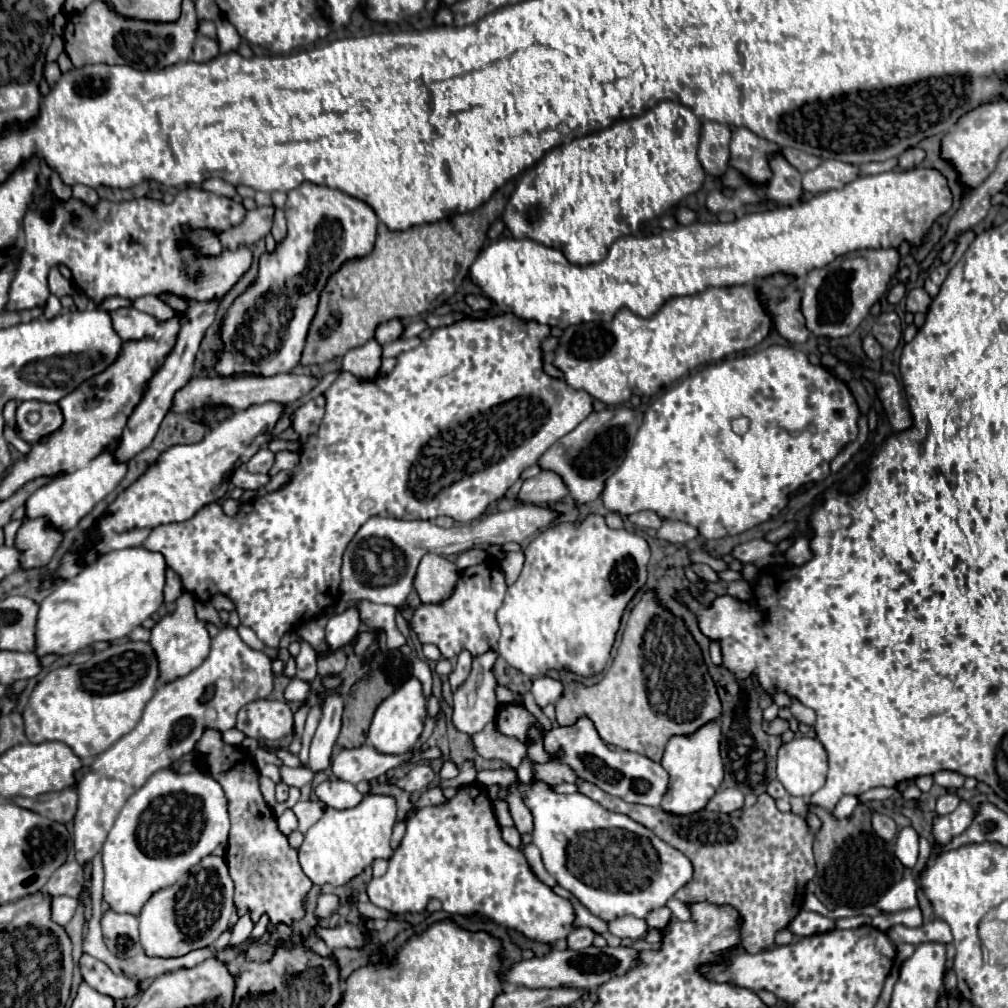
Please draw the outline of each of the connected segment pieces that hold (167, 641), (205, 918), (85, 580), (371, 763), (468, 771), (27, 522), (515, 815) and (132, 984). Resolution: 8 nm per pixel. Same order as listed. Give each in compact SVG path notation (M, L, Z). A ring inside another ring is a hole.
M182 593L182 597L178 597L176 601L176 611L156 623L156 627L152 629L150 645L158 657L158 671L160 671L158 681L160 683L170 683L170 681L176 681L178 677L188 675L208 657L210 637L208 637L204 621L196 617L196 611L190 603L190 593Z
M208 855L168 889L150 897L140 913L140 943L148 957L182 957L194 949L210 947L226 929L234 911L234 883L224 857Z
M130 547L122 551L110 551L90 563L82 573L58 585L42 603L38 611L38 625L36 625L36 643L34 653L38 659L44 655L70 655L76 653L96 641L116 641L126 637L134 627L142 625L152 613L162 605L162 589L164 589L164 571L166 561L160 553L148 551L144 547Z
M362 745L356 749L342 749L332 759L332 771L338 779L348 783L360 783L360 781L374 781L378 775L386 773L392 767L404 765L404 763L416 763L418 759L434 759L440 757L440 749L422 749L418 753L408 751L404 755L384 755L378 753L370 745Z
M466 761L457 777L451 780L441 780L439 787L441 787L442 789L448 787L458 789L464 785L473 783L476 780L476 776L477 771L474 767L473 762Z
M22 519L16 547L22 551L22 567L26 569L46 565L62 541L62 535L54 527L46 527L46 521L48 519Z
M500 787L498 791L498 799L506 801L512 813L512 819L516 823L516 829L522 833L530 833L532 831L532 813L530 809L524 805L522 797L518 793L510 793L508 787Z
M82 955L80 959L80 971L84 981L94 987L98 993L112 997L114 1001L122 1001L122 999L130 999L134 995L138 995L142 991L140 983L136 983L134 979L128 979L124 975L116 975L112 973L102 961L90 957L90 955Z

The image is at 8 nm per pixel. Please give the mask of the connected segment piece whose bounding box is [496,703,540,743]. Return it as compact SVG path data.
M514 703L500 707L496 723L498 723L500 733L504 733L508 737L516 737L522 743L526 743L526 731L530 725L540 727L538 721L526 711L526 707L514 705Z

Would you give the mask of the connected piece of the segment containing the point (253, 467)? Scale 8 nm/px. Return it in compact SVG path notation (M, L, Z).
M262 447L248 463L246 463L246 469L252 471L252 473L268 473L270 467L274 465L274 453L266 447Z

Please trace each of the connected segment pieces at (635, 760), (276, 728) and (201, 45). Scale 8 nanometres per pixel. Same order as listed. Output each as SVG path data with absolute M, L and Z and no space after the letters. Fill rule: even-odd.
M580 717L570 727L554 727L550 731L542 729L542 735L544 735L544 747L548 753L552 753L554 761L568 763L580 779L592 781L606 793L616 795L624 801L640 803L640 805L648 805L648 807L660 807L660 801L668 789L668 773L664 771L664 767L656 761L650 761L648 757L644 757L640 753L610 749L600 739L600 735L596 733L590 719ZM560 749L566 753L564 759L560 759L556 755L556 751L560 751Z
M250 701L238 711L236 729L252 739L278 741L294 731L292 711L284 701Z
M198 35L198 37L196 37L194 55L192 55L194 61L210 61L210 59L214 59L218 53L220 53L220 49L218 49L218 43L216 43L216 41L212 41L212 39L204 37L204 35Z

